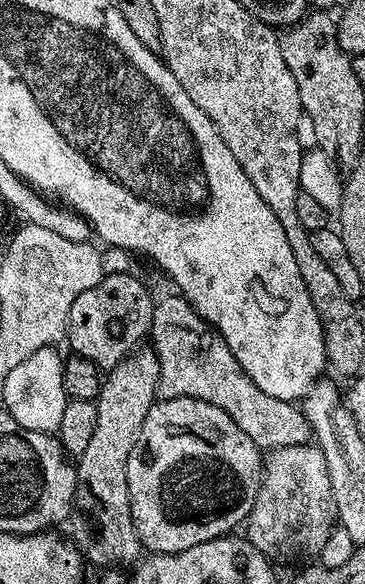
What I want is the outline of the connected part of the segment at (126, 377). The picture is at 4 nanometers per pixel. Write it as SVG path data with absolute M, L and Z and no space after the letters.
M151 347L137 348L122 363L109 370L103 378L100 393L96 396L96 410L98 411L98 427L94 427L94 436L91 437L86 451L75 462L76 466L76 500L75 512L81 513L88 520L84 529L84 538L78 541L78 548L89 562L99 567L125 567L139 562L142 557L140 536L136 533L134 519L130 511L130 491L126 487L126 463L130 459L130 451L136 445L138 435L142 431L142 423L146 419L146 411L155 405L158 400L158 359L156 350Z

